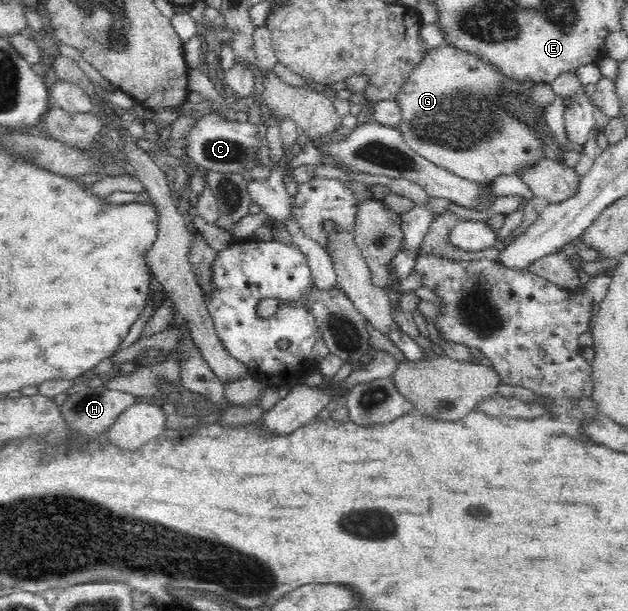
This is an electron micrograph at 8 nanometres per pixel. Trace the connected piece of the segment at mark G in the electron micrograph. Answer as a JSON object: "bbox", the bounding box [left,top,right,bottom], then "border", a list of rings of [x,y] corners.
{"bbox":[396,43,544,184],"border":[[[445,43],[444,45],[440,45],[440,47],[436,47],[436,49],[429,51],[426,57],[416,67],[414,67],[414,69],[412,69],[408,82],[403,86],[398,97],[396,97],[396,100],[399,101],[398,104],[400,104],[400,109],[402,110],[402,117],[400,117],[400,122],[396,127],[398,127],[398,130],[402,132],[402,136],[404,136],[406,143],[409,144],[409,146],[418,153],[418,155],[426,158],[428,161],[431,161],[434,165],[458,175],[458,177],[478,182],[480,184],[488,184],[489,181],[492,181],[492,179],[498,177],[498,175],[519,175],[524,168],[539,162],[539,159],[542,159],[542,156],[544,156],[542,153],[543,145],[542,142],[540,142],[540,139],[544,137],[542,137],[542,134],[538,135],[538,132],[534,130],[534,126],[530,126],[529,124],[526,124],[526,122],[518,120],[518,118],[514,118],[514,116],[504,112],[507,111],[508,108],[501,107],[502,104],[499,96],[504,92],[520,93],[522,95],[527,95],[527,99],[533,101],[529,95],[534,85],[538,85],[538,83],[528,82],[528,80],[526,82],[512,82],[512,80],[504,78],[504,76],[502,76],[501,69],[497,69],[497,67],[491,65],[489,61],[486,61],[477,55],[472,55],[469,51],[464,51]]]}

